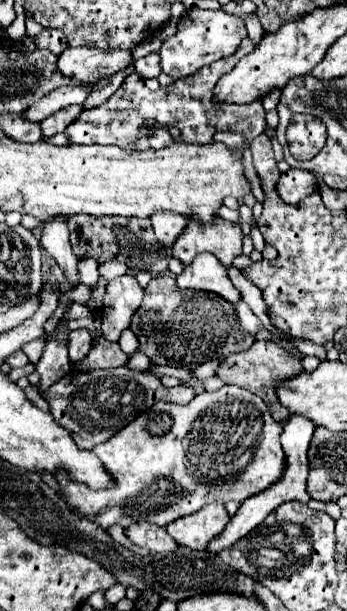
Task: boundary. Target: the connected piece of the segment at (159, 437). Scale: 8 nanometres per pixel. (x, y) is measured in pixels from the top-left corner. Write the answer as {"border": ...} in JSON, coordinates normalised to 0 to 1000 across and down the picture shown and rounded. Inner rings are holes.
{"border":[[[646,630],[634,640],[588,640],[565,646],[542,663],[450,660],[403,682],[392,682],[375,696],[363,696],[352,705],[340,705],[323,718],[288,725],[271,735],[271,741],[288,748],[305,771],[334,787],[329,800],[265,804],[242,791],[202,787],[184,771],[161,777],[161,787],[190,807],[184,813],[196,830],[225,843],[277,853],[300,866],[323,859],[369,863],[392,853],[427,853],[473,863],[513,846],[565,840],[576,830],[599,823],[697,823],[744,804],[761,804],[767,797],[795,791],[824,761],[818,738],[807,732],[807,709],[813,692],[784,686],[767,660],[744,646],[726,646],[720,640],[703,640],[680,630]],[[455,784],[484,784],[490,791],[501,791],[507,807],[444,794]]]}

